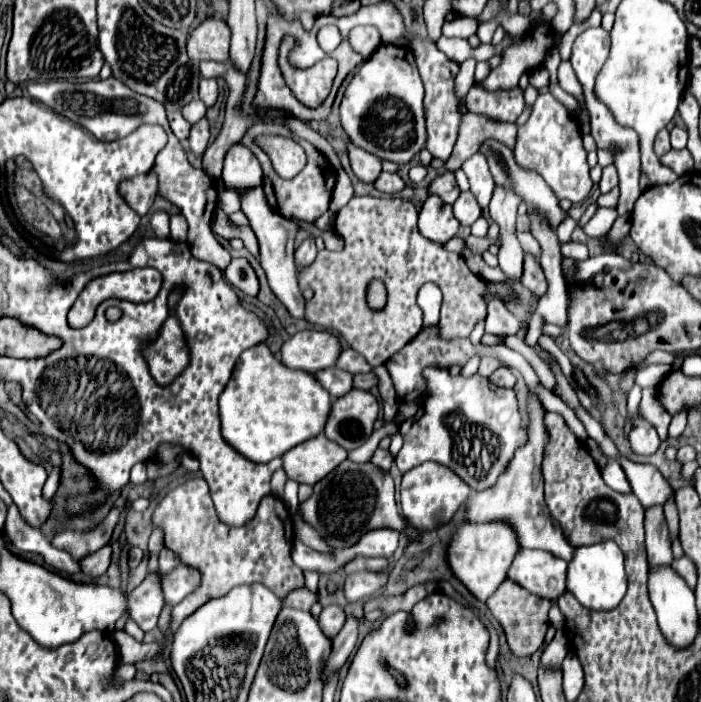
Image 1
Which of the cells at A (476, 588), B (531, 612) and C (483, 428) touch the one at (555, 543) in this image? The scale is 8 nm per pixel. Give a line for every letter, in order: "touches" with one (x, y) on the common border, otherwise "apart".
A: touches (502, 523)
B: apart
C: touches (508, 462)

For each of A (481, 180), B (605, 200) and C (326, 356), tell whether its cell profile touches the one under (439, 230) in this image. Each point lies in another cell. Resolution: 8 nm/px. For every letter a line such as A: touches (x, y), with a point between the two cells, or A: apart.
A: apart
B: apart
C: apart

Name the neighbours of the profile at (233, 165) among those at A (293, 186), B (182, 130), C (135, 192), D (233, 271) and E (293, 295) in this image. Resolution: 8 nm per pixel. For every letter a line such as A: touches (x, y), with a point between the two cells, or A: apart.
A: touches (257, 158)
B: apart
C: apart
D: apart
E: touches (250, 190)

